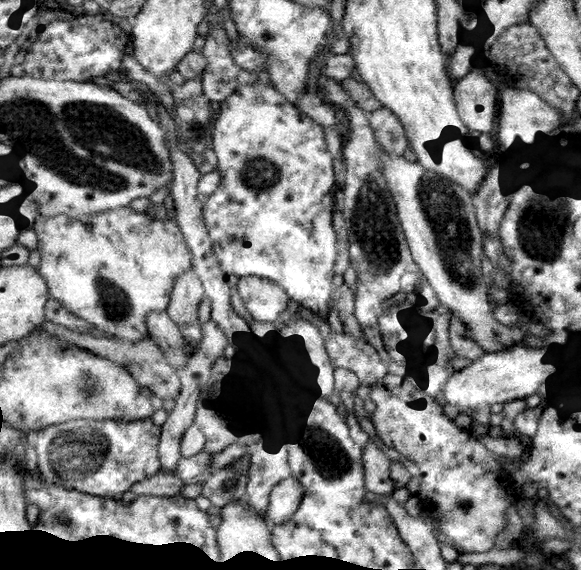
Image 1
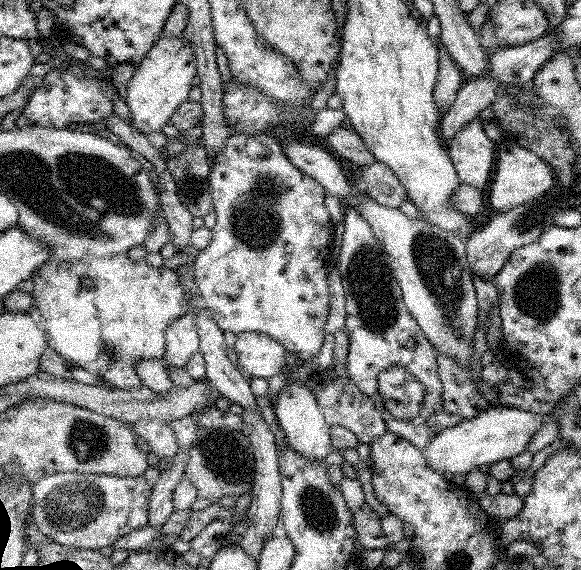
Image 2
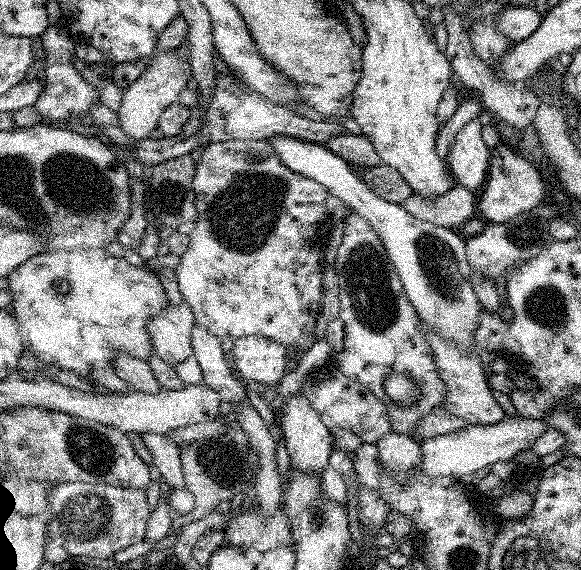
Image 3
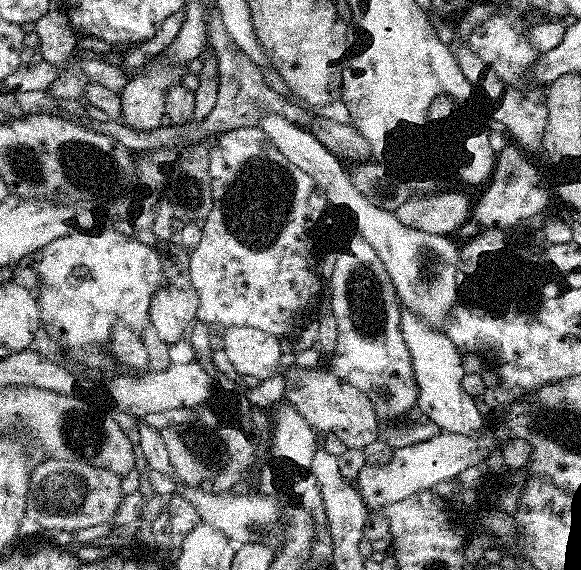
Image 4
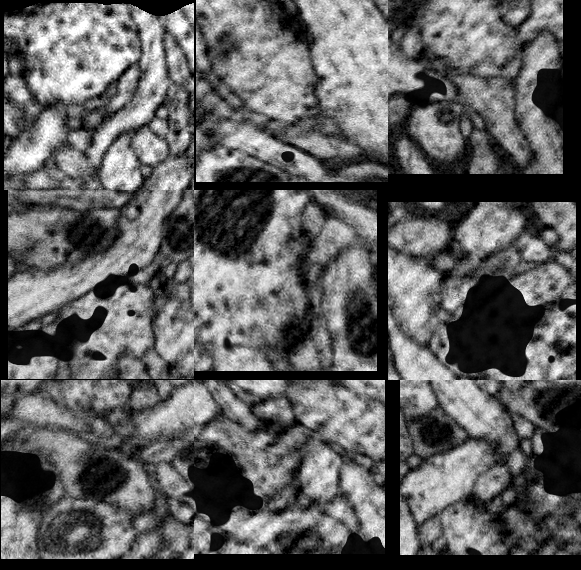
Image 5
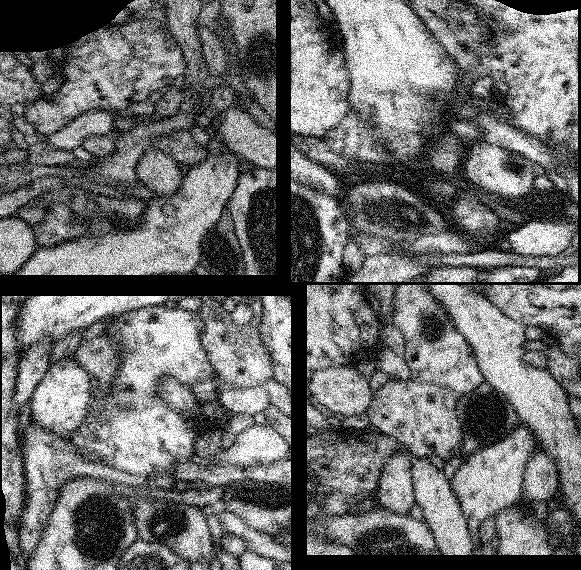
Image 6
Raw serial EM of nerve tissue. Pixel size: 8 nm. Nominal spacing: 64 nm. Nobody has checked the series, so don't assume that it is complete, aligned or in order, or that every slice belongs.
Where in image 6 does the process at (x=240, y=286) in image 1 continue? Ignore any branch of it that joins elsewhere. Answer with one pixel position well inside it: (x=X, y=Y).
(x=341, y=390)

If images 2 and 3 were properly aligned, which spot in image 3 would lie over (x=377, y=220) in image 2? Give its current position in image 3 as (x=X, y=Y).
(x=379, y=214)

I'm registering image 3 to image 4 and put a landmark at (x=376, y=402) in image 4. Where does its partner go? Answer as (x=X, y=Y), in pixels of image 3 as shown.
(x=391, y=397)

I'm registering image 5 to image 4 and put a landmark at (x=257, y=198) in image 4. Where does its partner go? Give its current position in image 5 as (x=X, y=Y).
(x=228, y=207)

